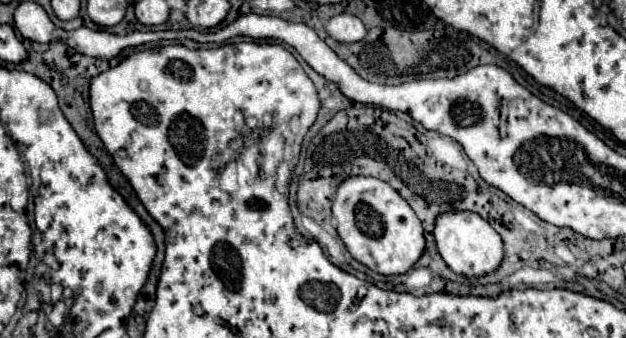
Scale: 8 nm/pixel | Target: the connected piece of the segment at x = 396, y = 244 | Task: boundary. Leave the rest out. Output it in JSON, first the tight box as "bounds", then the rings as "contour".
{"bounds":[333,177,425,275],"contour":[[[349,177],[347,181],[343,181],[333,199],[333,217],[337,219],[337,233],[345,243],[347,251],[375,273],[403,275],[419,261],[425,251],[423,227],[415,211],[409,207],[407,201],[403,201],[403,197],[399,197],[399,193],[391,185],[375,177]]]}

